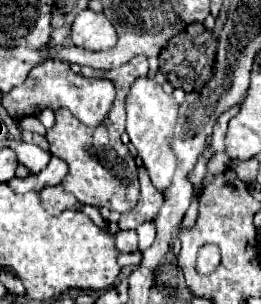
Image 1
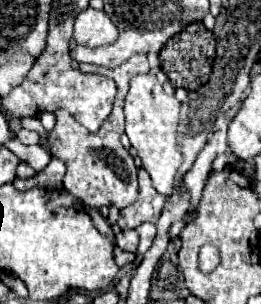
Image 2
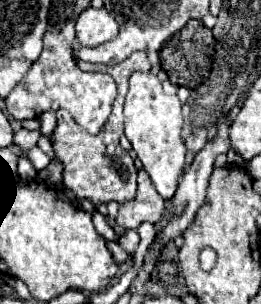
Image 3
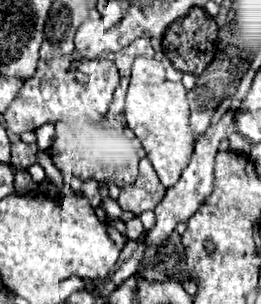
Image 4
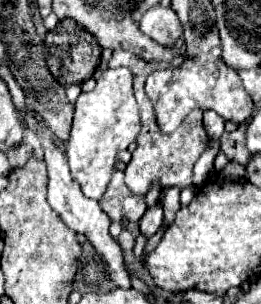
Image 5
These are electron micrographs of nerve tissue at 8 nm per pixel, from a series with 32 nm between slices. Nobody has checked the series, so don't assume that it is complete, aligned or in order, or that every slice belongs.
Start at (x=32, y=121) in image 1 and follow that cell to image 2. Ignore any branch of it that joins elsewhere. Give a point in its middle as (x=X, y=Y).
(x=34, y=124)

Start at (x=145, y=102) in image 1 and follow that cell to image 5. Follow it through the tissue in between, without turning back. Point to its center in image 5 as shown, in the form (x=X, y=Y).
(x=104, y=122)

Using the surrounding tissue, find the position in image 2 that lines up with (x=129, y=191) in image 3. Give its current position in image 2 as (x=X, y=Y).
(x=129, y=191)

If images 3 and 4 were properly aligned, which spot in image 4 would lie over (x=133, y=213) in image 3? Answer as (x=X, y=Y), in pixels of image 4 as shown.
(x=135, y=201)

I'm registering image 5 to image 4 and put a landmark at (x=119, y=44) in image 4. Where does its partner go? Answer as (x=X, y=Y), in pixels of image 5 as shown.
(x=143, y=56)

